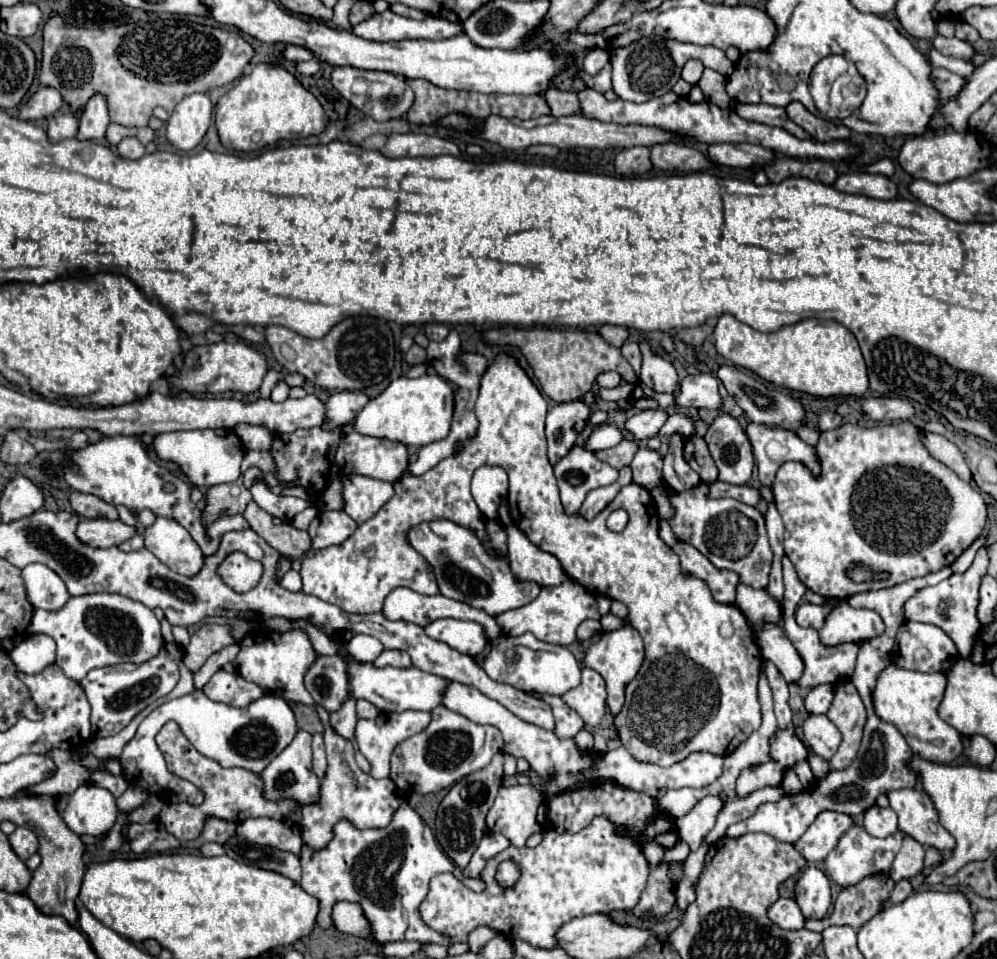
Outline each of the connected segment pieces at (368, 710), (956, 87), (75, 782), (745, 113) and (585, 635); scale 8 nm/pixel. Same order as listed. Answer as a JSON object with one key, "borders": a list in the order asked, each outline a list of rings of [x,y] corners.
{"borders":[[[[358,700],[356,712],[358,712],[358,718],[378,718],[380,716],[380,710],[376,706],[372,706],[372,702],[368,702],[368,700]]],[[[934,68],[932,78],[936,82],[936,88],[940,90],[942,102],[946,102],[948,98],[956,98],[956,94],[960,94],[960,90],[964,90],[964,82],[968,82],[968,78],[952,74],[950,70],[944,70],[944,68]]],[[[52,750],[46,752],[58,766],[56,774],[52,778],[48,778],[42,784],[30,786],[28,790],[20,790],[16,794],[16,798],[24,798],[30,794],[48,794],[48,796],[60,796],[60,794],[72,794],[72,790],[76,790],[78,786],[82,786],[86,782],[86,770],[72,760],[72,752],[70,750]]],[[[736,104],[734,106],[736,114],[740,114],[744,120],[752,120],[752,122],[760,122],[760,124],[768,124],[768,126],[780,126],[784,130],[788,130],[792,136],[796,138],[810,138],[810,134],[806,130],[802,130],[800,126],[796,126],[784,108],[776,108],[770,104]]],[[[584,620],[584,622],[580,624],[580,628],[578,628],[578,640],[580,640],[580,642],[590,640],[592,636],[596,636],[596,634],[600,634],[600,632],[602,632],[602,626],[600,626],[598,620]]]]}

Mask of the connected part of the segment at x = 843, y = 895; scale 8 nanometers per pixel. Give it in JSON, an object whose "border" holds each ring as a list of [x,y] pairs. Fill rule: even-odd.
{"border":[[[870,874],[862,878],[858,884],[852,884],[838,894],[834,912],[826,922],[858,930],[882,910],[882,904],[890,898],[894,886],[896,882],[892,882],[888,874]]]}

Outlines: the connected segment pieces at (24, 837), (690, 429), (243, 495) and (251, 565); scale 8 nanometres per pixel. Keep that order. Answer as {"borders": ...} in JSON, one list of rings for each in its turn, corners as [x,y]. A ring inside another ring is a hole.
{"borders":[[[[18,826],[8,838],[10,838],[12,850],[16,852],[16,856],[18,856],[20,860],[28,860],[28,856],[38,850],[38,840],[36,840],[34,832],[28,830],[28,828],[20,828],[20,826]]],[[[674,414],[674,416],[670,416],[668,420],[666,420],[666,424],[660,428],[660,436],[670,436],[670,434],[684,434],[686,438],[688,436],[692,436],[694,434],[694,422],[692,422],[692,418],[688,418],[688,416],[684,416],[684,414]]],[[[238,478],[234,484],[212,486],[206,492],[206,508],[202,510],[202,522],[208,526],[216,518],[220,518],[220,514],[242,514],[250,500],[252,500],[252,496],[242,486],[242,478]],[[232,488],[234,490],[238,488],[240,494],[236,496],[236,492],[232,492]]],[[[234,552],[220,564],[218,572],[230,588],[234,588],[236,592],[248,592],[258,584],[262,574],[262,564],[250,560],[242,552]]]]}

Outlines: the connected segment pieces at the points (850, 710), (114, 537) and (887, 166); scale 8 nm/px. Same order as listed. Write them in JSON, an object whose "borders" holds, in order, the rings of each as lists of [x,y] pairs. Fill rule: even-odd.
{"borders":[[[[840,678],[836,682],[834,700],[826,716],[842,732],[842,744],[838,752],[830,758],[830,768],[840,770],[840,768],[846,768],[856,758],[856,752],[862,740],[864,722],[866,722],[864,702],[860,694],[856,694],[856,686],[852,686],[850,678]]],[[[94,518],[94,520],[80,520],[76,528],[76,538],[92,548],[110,548],[118,546],[124,540],[132,538],[136,534],[136,528],[122,524],[120,520],[112,522],[106,518]]],[[[882,158],[882,160],[878,160],[878,162],[870,164],[870,166],[866,166],[864,170],[870,172],[870,174],[882,174],[882,176],[892,178],[892,174],[894,174],[894,164],[892,164],[892,160]]]]}

